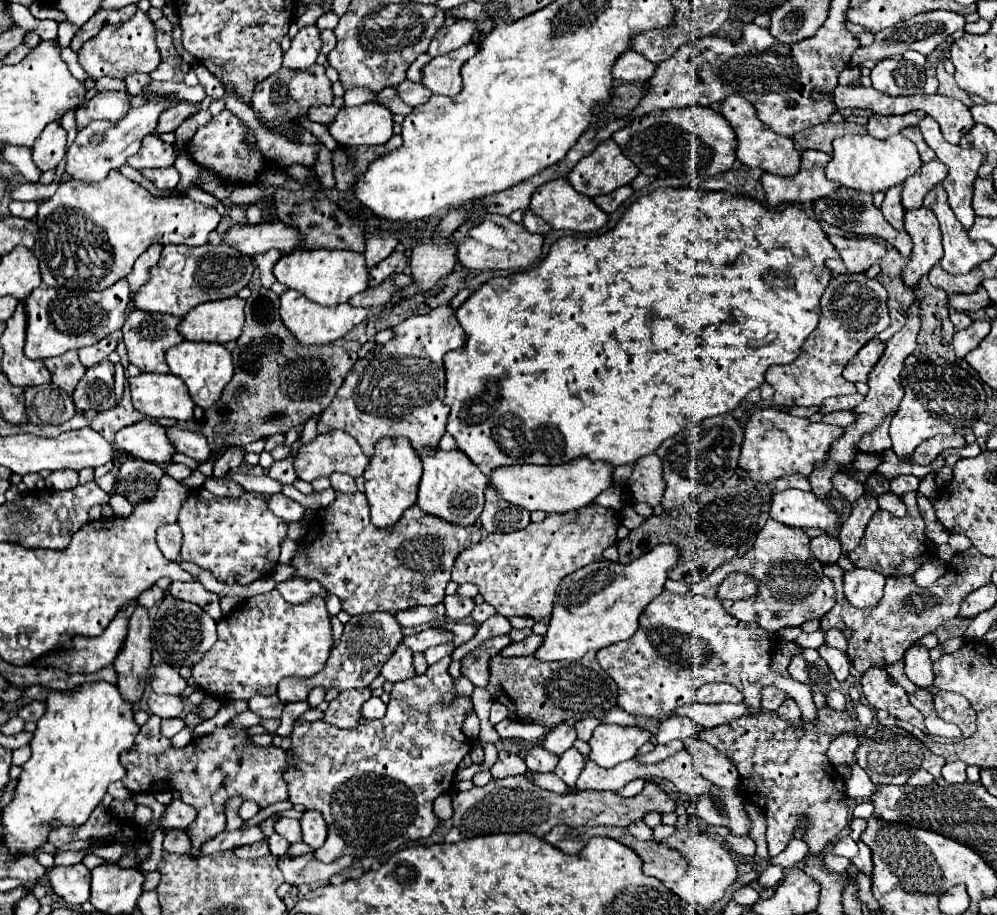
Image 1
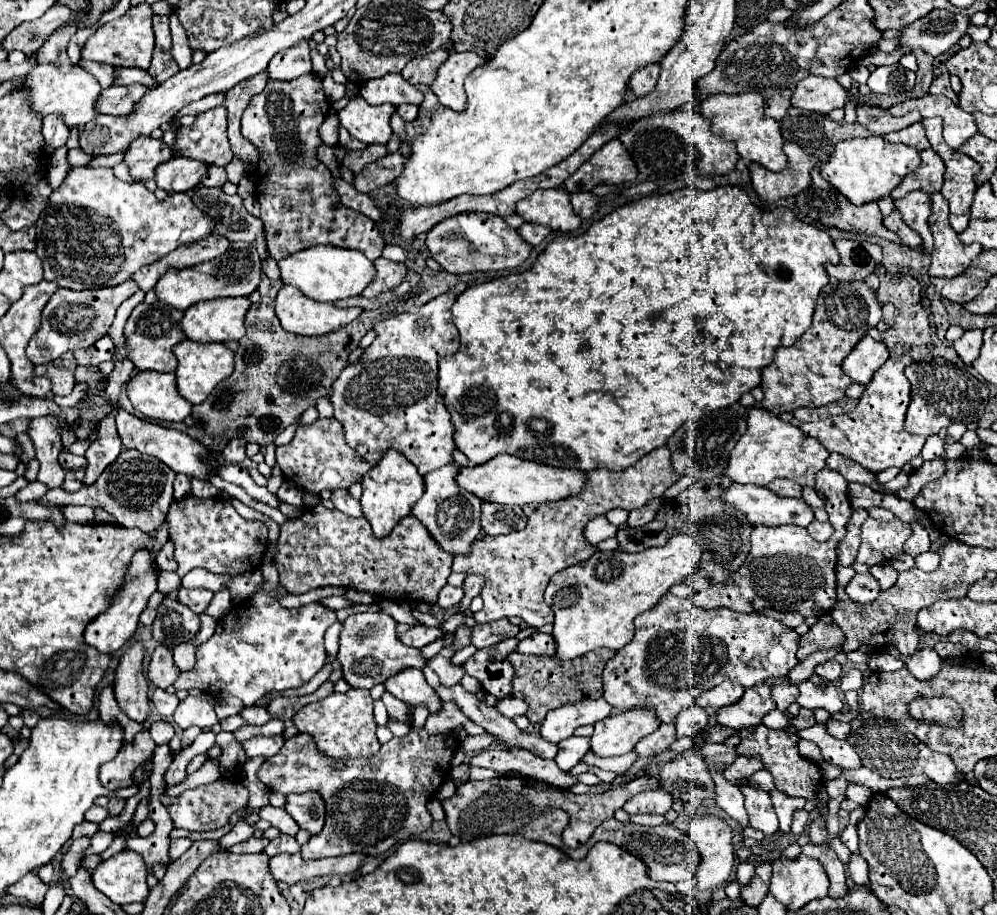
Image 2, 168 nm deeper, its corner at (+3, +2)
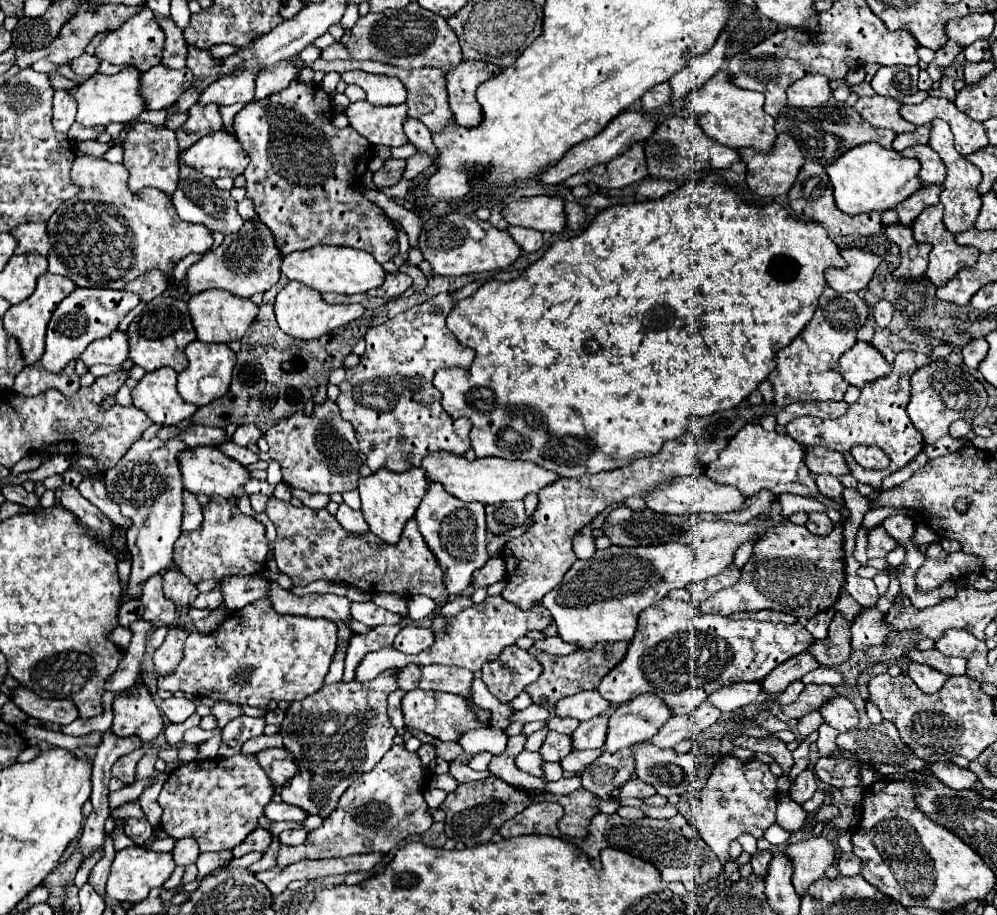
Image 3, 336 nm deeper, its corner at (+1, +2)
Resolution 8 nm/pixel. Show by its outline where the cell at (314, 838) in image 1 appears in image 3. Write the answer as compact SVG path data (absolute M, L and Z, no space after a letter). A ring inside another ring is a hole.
M388 669L384 673L380 673L376 679L372 679L370 683L332 683L322 687L320 691L316 691L310 697L304 697L302 701L294 701L288 709L286 709L286 719L282 723L280 733L284 735L284 747L288 747L294 755L294 759L300 765L300 775L296 775L294 779L290 779L280 795L284 803L296 805L300 809L304 809L308 815L322 815L324 819L336 809L340 795L346 791L346 787L364 771L370 771L382 757L384 753L392 747L392 739L396 735L396 729L390 725L388 715L386 715L386 697L388 693L392 693L398 685L396 679L392 677L390 671L396 669Z

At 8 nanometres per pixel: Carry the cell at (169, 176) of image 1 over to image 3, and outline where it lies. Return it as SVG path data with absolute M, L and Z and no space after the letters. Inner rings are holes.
M224 129L180 151L180 159L210 179L238 177L248 165L248 153Z

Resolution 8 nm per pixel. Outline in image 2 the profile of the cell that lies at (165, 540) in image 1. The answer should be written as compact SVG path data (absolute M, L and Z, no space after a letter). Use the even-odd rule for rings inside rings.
M170 541L160 549L160 553L156 557L156 565L158 565L160 571L176 571L178 569L178 563L174 561L172 551L174 551L174 547L172 547Z

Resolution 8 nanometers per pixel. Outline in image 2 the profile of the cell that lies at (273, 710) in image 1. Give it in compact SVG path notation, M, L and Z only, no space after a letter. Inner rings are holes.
M244 707L240 715L248 725L264 725L272 719L264 707Z

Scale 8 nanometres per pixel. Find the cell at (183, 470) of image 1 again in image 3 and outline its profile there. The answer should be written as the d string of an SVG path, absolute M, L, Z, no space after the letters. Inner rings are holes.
M184 489L182 503L184 503L182 531L192 531L192 529L200 527L200 523L202 523L202 505L196 501L194 493L190 493L188 489Z

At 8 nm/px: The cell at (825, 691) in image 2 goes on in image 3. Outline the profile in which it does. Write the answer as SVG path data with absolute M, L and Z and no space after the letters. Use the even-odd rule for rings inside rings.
M834 695L832 699L826 699L818 711L822 713L824 721L836 727L840 733L854 729L858 725L858 709L844 695Z

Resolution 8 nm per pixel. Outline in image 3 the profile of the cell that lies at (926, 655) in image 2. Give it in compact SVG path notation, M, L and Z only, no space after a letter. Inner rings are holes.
M910 663L908 675L924 693L936 693L948 679L948 675L940 673L938 669L934 669L930 665L922 665L922 663Z

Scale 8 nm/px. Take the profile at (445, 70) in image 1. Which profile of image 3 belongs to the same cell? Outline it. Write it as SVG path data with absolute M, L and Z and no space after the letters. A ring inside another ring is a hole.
M462 61L456 69L446 73L448 103L454 119L460 125L480 123L480 105L476 103L474 91L484 81L496 75L500 69L484 61Z

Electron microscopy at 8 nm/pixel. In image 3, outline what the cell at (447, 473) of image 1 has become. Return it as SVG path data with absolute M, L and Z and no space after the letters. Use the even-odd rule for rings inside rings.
M430 483L418 511L416 521L418 529L424 535L426 545L438 557L444 571L444 587L450 595L458 597L468 585L470 577L476 569L480 569L486 561L486 521L484 521L484 505L480 503L464 503L450 495L442 483Z

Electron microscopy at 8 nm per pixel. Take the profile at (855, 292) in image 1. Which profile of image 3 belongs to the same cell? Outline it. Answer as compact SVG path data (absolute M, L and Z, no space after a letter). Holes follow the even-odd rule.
M826 287L820 295L820 303L812 321L804 331L784 349L776 353L776 369L768 375L768 381L774 389L774 405L786 407L796 401L842 401L846 389L850 387L840 375L838 359L842 353L854 347L856 331L868 319L868 305L858 293L838 293L832 287Z

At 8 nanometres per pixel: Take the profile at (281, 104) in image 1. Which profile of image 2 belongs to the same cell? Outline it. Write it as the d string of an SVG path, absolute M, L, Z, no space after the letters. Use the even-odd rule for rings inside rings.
M306 73L292 81L268 81L262 93L254 95L250 105L246 107L242 115L242 135L254 143L260 151L260 161L254 173L256 183L256 199L260 201L262 211L262 223L266 223L266 243L268 253L276 261L282 257L288 257L296 251L308 249L312 245L336 245L336 247L348 247L362 251L370 261L378 259L384 249L384 237L378 231L378 225L368 219L366 215L348 209L340 203L340 197L336 193L330 169L320 163L318 159L318 147L324 143L320 139L318 127L322 125L324 117L330 113L328 99L322 89L322 77L316 73Z

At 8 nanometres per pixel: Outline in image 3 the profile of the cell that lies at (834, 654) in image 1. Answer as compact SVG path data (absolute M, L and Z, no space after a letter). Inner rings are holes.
M820 665L820 667L812 669L810 673L806 673L806 675L802 677L802 681L804 681L806 685L808 685L808 683L826 683L826 685L836 687L836 685L840 685L840 683L844 681L844 675L842 675L838 669L834 669L834 667L824 667L824 665Z

